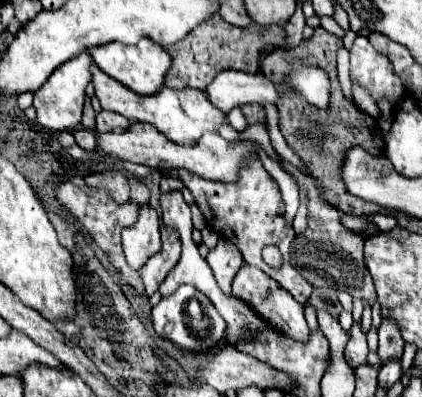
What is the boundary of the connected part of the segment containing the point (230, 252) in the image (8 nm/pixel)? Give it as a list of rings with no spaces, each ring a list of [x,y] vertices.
[[[219,238],[217,248],[213,248],[213,250],[207,254],[207,264],[211,266],[219,288],[221,288],[225,294],[231,294],[233,276],[235,276],[237,270],[243,266],[243,256],[241,256],[241,252],[237,250],[237,246],[233,246],[233,242],[229,242],[229,240],[225,240],[225,238]]]

